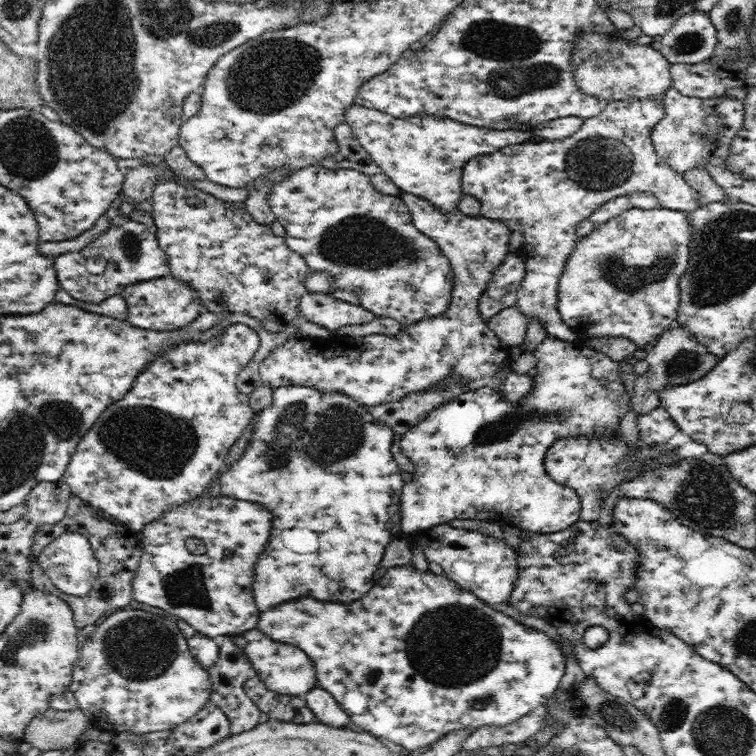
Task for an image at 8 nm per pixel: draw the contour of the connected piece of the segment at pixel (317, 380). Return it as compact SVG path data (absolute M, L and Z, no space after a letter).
M408 192L398 194L410 209L414 226L426 237L433 239L443 255L449 259L453 274L453 287L448 308L438 316L426 317L418 322L402 327L396 335L371 334L359 337L332 335L329 338L294 336L286 339L260 363L260 377L264 386L280 388L284 386L304 386L320 392L341 392L368 408L382 402L394 402L410 392L422 392L428 388L440 388L456 377L468 384L492 378L506 365L512 365L508 347L480 316L478 303L481 292L488 286L492 272L504 260L512 231L499 220L480 216L466 216L458 208L452 212L442 212L425 198Z

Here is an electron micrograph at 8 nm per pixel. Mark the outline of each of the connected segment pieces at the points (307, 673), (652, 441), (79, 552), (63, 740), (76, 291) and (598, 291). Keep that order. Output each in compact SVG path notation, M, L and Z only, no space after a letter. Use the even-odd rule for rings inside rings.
M252 628L246 632L234 635L237 647L250 660L251 668L260 675L260 679L274 692L304 696L317 682L317 672L312 660L304 650L292 644L268 639L260 629Z
M662 406L637 415L637 423L639 438L645 446L662 447L679 430L678 425Z
M64 531L38 554L37 563L44 574L61 592L86 597L99 576L99 562L91 547L91 542L82 533Z
M76 706L72 710L49 708L36 716L25 731L25 744L44 752L65 750L91 728L90 720Z
M130 219L122 225L111 225L104 235L97 237L91 244L84 246L84 248L76 252L58 255L52 264L55 265L60 287L69 292L76 300L84 300L94 304L100 304L100 302L104 302L110 296L121 294L122 290L128 285L160 278L160 276L166 276L170 272L168 255L159 247L155 232L150 232L148 226L143 223ZM92 258L94 260L98 260L98 258L106 260L106 267L101 274L91 274L86 269L86 262L90 262Z
M660 206L653 209L643 209L638 207L629 208L627 211L620 213L620 216L615 216L608 220L608 222L597 225L593 232L587 236L580 238L576 247L572 249L568 262L564 266L562 276L558 280L558 312L562 320L572 328L573 332L581 340L589 337L605 336L623 336L629 338L638 348L643 348L652 340L656 340L659 336L667 330L668 326L677 320L677 308L680 302L680 289L678 281L680 277L686 272L689 258L690 258L690 244L692 244L692 227L688 222L688 212L672 210L670 208L662 208Z

